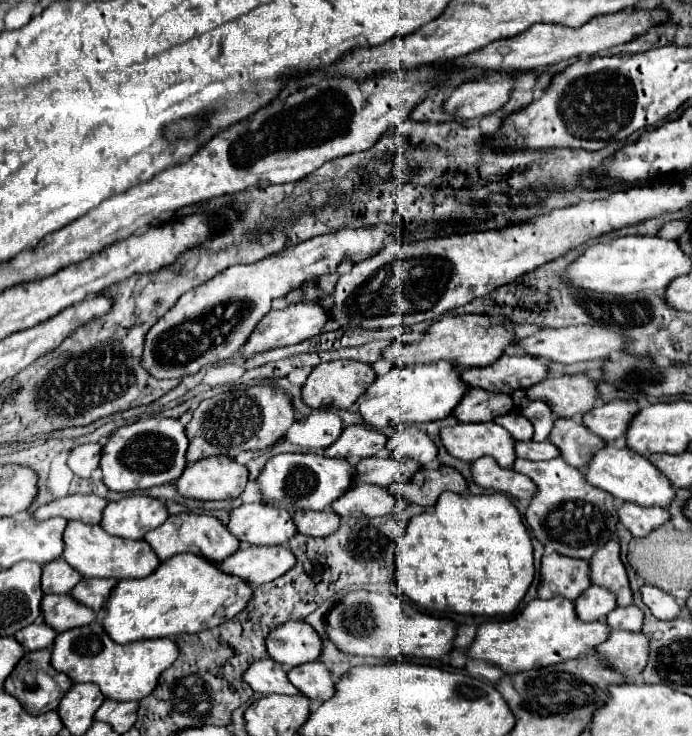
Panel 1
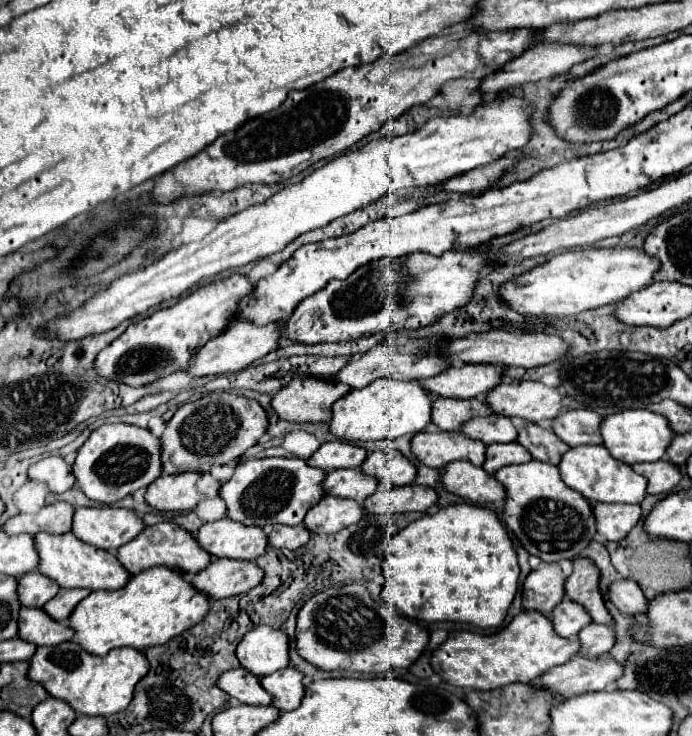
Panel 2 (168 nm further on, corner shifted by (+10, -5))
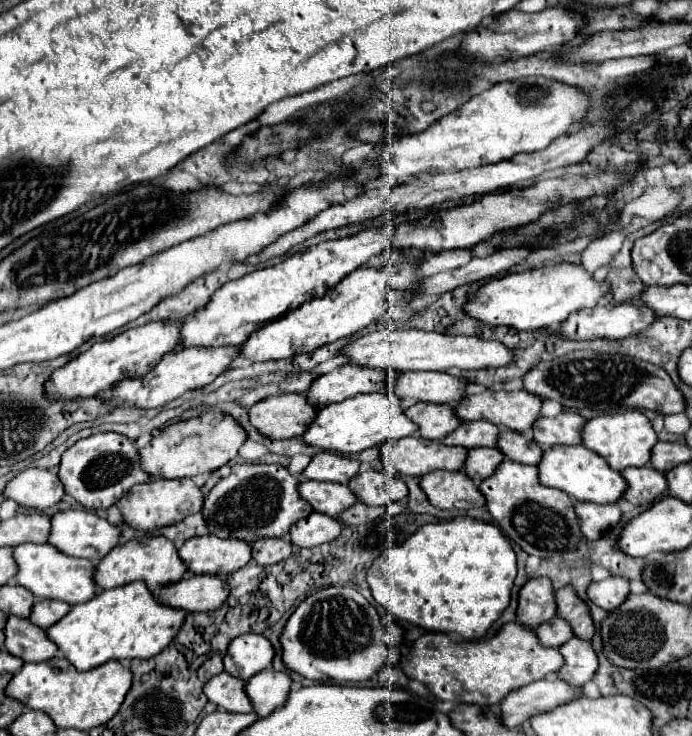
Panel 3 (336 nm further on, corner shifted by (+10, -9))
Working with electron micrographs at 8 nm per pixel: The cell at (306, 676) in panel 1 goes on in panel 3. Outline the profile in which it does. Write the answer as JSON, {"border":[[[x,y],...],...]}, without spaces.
{"border":[[[268,668],[246,682],[246,692],[254,704],[256,714],[266,716],[276,708],[284,706],[290,694],[290,686],[292,686],[292,678],[286,672]]]}

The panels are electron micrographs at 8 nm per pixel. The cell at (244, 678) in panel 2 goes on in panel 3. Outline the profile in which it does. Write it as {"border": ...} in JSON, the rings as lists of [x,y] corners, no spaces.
{"border":[[[228,672],[212,676],[206,686],[204,694],[210,702],[216,706],[228,710],[228,712],[252,712],[252,700],[246,694],[246,682],[240,678],[230,676]]]}

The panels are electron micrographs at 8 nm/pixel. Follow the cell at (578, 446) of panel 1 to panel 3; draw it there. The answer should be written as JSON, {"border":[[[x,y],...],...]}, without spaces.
{"border":[[[504,428],[498,438],[498,448],[502,450],[502,454],[520,464],[538,464],[542,460],[544,450],[536,444],[538,442],[524,436],[522,432],[508,430],[508,428]]]}

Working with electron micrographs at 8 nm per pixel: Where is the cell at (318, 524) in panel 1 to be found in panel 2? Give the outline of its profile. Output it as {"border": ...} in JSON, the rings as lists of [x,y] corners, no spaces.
{"border":[[[300,524],[300,526],[270,526],[266,528],[268,534],[268,546],[272,548],[288,548],[288,550],[298,550],[310,540],[310,532]]]}

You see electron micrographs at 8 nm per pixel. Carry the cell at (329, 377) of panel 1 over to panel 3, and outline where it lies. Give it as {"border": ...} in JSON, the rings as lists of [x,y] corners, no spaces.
{"border":[[[306,394],[268,396],[250,408],[250,422],[270,438],[296,438],[308,430],[316,418],[318,406],[308,402]]]}

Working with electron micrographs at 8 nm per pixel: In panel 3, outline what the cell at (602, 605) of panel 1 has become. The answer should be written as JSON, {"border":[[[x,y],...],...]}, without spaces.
{"border":[[[554,616],[552,620],[540,624],[536,628],[536,634],[540,636],[540,642],[550,648],[560,648],[564,642],[568,642],[574,636],[568,622],[562,622],[560,616]]]}

